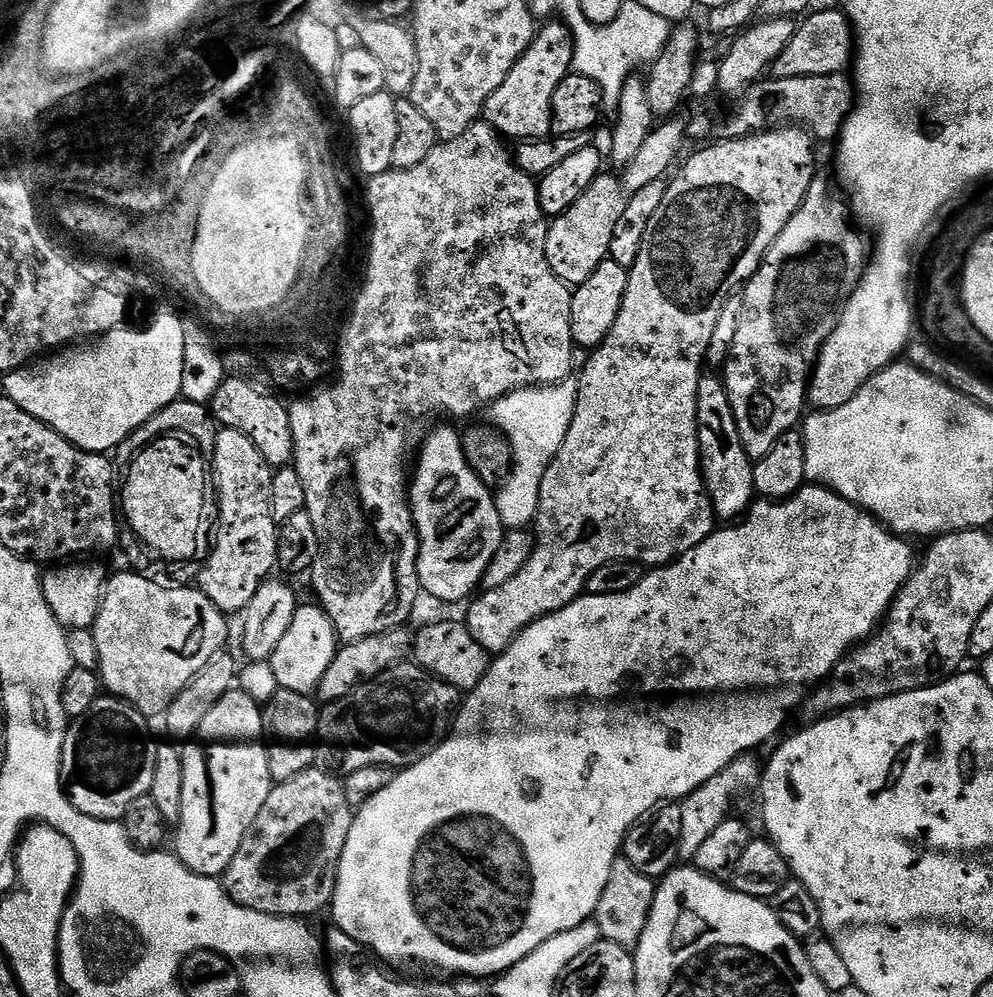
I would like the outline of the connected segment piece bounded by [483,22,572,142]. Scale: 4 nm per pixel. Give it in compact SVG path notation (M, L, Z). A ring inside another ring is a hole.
M559 22L545 24L548 25L537 31L526 54L518 58L514 70L506 74L506 82L490 94L484 107L483 119L486 123L496 129L501 137L512 142L552 135L554 90L558 90L561 82L572 72L572 36L567 26Z

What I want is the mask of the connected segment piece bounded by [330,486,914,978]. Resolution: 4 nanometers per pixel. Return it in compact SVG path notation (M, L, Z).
M805 486L805 487L802 487L802 488L799 488L799 489L798 489L798 491L796 491L796 492L795 492L795 494L794 494L794 495L792 495L792 496L787 496L787 497L786 497L786 498L785 498L785 500L769 500L769 499L767 499L767 498L756 498L756 499L753 499L753 502L752 502L752 504L751 504L751 506L749 506L749 507L748 507L748 511L747 511L747 512L745 512L745 513L744 513L744 515L743 515L743 517L742 517L742 519L741 519L741 520L740 520L740 521L739 521L739 522L732 522L732 523L729 523L729 524L728 524L728 525L727 525L727 526L720 526L720 527L717 527L717 528L716 528L716 529L715 529L715 530L713 530L713 532L712 532L712 533L710 533L710 534L709 534L709 535L708 535L708 537L706 537L706 539L705 539L705 540L704 540L704 541L702 541L702 542L701 542L701 543L700 543L700 544L699 544L699 545L698 545L698 546L694 546L694 547L693 547L693 548L692 548L692 549L691 549L691 550L690 550L690 551L688 551L688 552L687 552L687 553L686 553L686 554L682 554L682 555L681 555L681 556L679 556L679 557L678 557L678 559L676 559L676 560L673 560L673 561L672 561L672 563L670 563L670 564L665 564L665 565L663 565L663 566L656 566L656 567L653 567L653 568L652 568L652 569L651 569L651 571L649 571L649 572L648 572L648 573L647 573L647 574L645 574L645 576L643 576L643 577L642 577L642 578L641 578L641 580L639 580L639 582L638 582L638 583L636 583L636 584L635 584L635 585L634 585L634 587L632 587L632 588L631 588L631 589L630 589L630 590L626 590L626 591L625 591L625 592L623 592L623 593L622 593L622 594L606 594L606 595L605 595L605 596L589 596L589 595L587 595L587 594L584 594L584 595L581 595L581 597L580 597L580 599L578 599L578 600L575 600L575 601L574 601L574 602L570 602L570 603L569 603L569 604L568 604L568 605L566 605L566 607L565 607L565 608L563 608L563 609L562 609L562 610L558 610L558 611L557 611L557 612L555 612L555 613L554 613L554 614L550 614L550 615L549 615L549 616L543 616L543 617L542 617L542 619L541 619L541 620L535 620L535 622L533 622L533 623L532 623L532 625L531 625L531 626L529 626L529 628L527 628L527 629L526 629L526 630L522 630L522 631L521 631L521 632L520 632L520 636L519 636L519 637L518 637L518 639L516 639L516 640L515 640L515 641L514 641L514 643L513 643L513 644L511 644L511 645L510 645L510 647L508 647L508 648L507 648L507 649L506 649L506 651L504 651L504 652L502 652L502 653L499 653L499 655L497 655L497 656L496 656L496 657L495 657L495 659L493 659L493 660L492 660L492 661L491 661L491 663L489 663L489 666L488 666L488 672L487 672L487 674L486 674L486 675L484 675L484 677L483 677L483 678L482 678L482 682L478 682L478 686L477 686L477 687L476 687L476 688L475 688L475 690L474 690L474 691L472 691L472 692L469 692L469 693L467 693L467 695L465 695L465 696L464 696L464 697L463 697L463 700L462 700L462 703L461 703L461 704L460 704L460 705L459 705L459 708L458 708L458 711L457 711L457 713L456 713L456 715L455 715L455 717L454 717L454 723L453 723L453 725L452 725L452 727L451 727L451 729L450 729L450 731L449 731L449 733L448 733L448 738L447 738L447 740L442 740L442 741L440 741L440 745L439 745L439 746L438 746L438 747L437 747L437 748L435 748L435 750L434 750L434 751L432 751L432 753L431 753L431 754L430 754L430 755L429 755L429 756L427 756L427 757L426 757L426 758L422 758L422 759L421 759L421 760L419 760L419 761L418 761L418 763L417 763L417 764L411 764L411 766L410 766L410 767L409 767L409 768L406 768L406 769L403 769L403 770L400 770L400 771L397 771L397 772L396 772L396 773L395 773L395 775L393 775L393 777L392 777L392 781L391 781L391 782L390 782L390 786L386 786L386 790L378 790L378 794L374 794L374 798L370 798L370 799L369 799L369 800L367 800L367 802L365 802L365 804L363 804L363 806L362 806L362 807L360 807L360 808L358 808L358 809L355 809L355 812L354 812L354 815L353 815L353 817L352 817L352 825L351 825L351 826L350 826L350 838L346 838L346 850L342 850L342 858L341 858L341 859L340 859L340 865L339 865L339 866L338 866L338 870L337 870L337 871L336 871L336 889L335 889L335 890L334 890L334 894L333 894L333 895L332 895L332 903L331 903L331 905L330 905L330 913L331 913L331 912L332 912L332 916L333 916L333 918L334 918L334 919L336 919L336 920L333 920L333 921L334 921L334 924L335 924L335 927L337 927L337 928L340 928L340 929L342 929L342 931L344 931L344 932L345 932L345 933L346 933L346 934L350 934L350 938L354 938L354 939L355 939L355 940L357 940L357 942L358 942L358 943L360 943L360 944L362 944L362 945L364 945L364 947L365 947L365 948L367 948L367 949L369 949L369 950L371 950L371 951L372 951L372 952L373 952L373 953L375 953L375 955L376 955L376 956L377 956L377 957L379 957L379 959L380 959L380 960L381 960L381 961L384 961L384 962L389 962L389 961L388 961L388 960L397 960L397 962L398 962L398 963L400 963L400 964L408 964L408 963L412 963L412 964L425 964L425 966L426 966L426 967L428 967L428 968L441 968L441 970L442 970L442 971L444 971L444 972L457 972L457 974L458 974L458 975L457 975L457 977L460 977L460 978L495 978L495 977L497 977L497 976L499 976L499 975L501 975L501 974L503 974L503 973L505 973L505 972L509 972L509 971L510 971L510 970L511 970L511 968L512 968L512 967L513 967L513 966L515 966L515 964L517 964L517 963L518 963L518 962L522 962L522 958L526 958L526 954L530 954L530 953L531 953L531 952L533 952L533 951L534 951L534 950L538 950L538 946L542 946L542 942L546 942L546 941L547 941L547 940L549 940L549 939L550 939L550 938L554 938L554 934L562 934L562 933L563 933L563 932L565 932L565 931L566 931L566 930L574 930L574 926L578 926L578 925L579 925L579 924L581 924L581 923L582 923L582 922L586 922L586 921L587 921L587 920L590 920L590 919L593 919L593 917L595 917L595 915L596 915L596 907L597 907L597 906L598 906L598 898L602 898L602 890L606 890L606 882L610 882L610 870L611 870L611 869L612 869L612 867L613 867L613 866L614 866L614 862L615 862L615 861L616 861L616 859L618 859L618 857L619 857L619 856L620 856L620 855L621 855L621 852L622 852L622 849L623 849L623 846L624 846L624 839L625 839L625 838L626 838L626 834L627 834L627 833L628 833L628 831L630 831L630 830L631 830L631 828L633 828L633 827L634 827L634 826L635 826L635 824L637 824L637 823L638 823L638 822L639 822L639 821L640 821L640 819L641 819L641 818L642 818L642 814L646 814L646 813L647 813L647 812L649 812L649 811L650 811L650 810L654 810L654 809L655 809L655 808L657 808L657 806L658 806L658 805L659 805L659 804L663 804L663 803L665 803L665 802L680 802L680 801L682 801L682 800L683 800L683 799L684 799L684 797L686 797L686 796L688 796L688 795L689 795L689 794L691 794L691 792L692 792L692 791L694 791L694 790L698 790L698 788L699 788L699 787L700 787L700 786L702 786L702 784L703 784L703 783L706 783L706 782L708 782L708 781L709 781L709 780L710 780L710 778L714 778L714 776L715 776L715 775L716 775L716 774L718 774L718 773L719 773L719 772L720 772L720 771L722 771L722 770L726 770L726 768L727 768L727 767L728 767L728 766L730 766L730 764L731 764L731 763L732 763L732 762L734 762L734 761L735 761L735 760L736 760L736 759L737 759L737 758L738 758L738 757L740 757L740 756L742 756L742 755L745 755L745 754L748 754L748 753L751 753L751 752L752 752L752 751L753 751L753 750L756 750L756 749L752 749L752 748L756 748L756 747L758 747L758 746L759 746L759 744L764 744L764 743L766 743L766 742L767 742L767 740L768 740L768 739L770 739L770 738L771 738L771 736L772 736L772 735L774 735L774 734L775 734L775 732L776 732L776 731L778 731L778 730L779 730L779 728L780 728L780 727L782 727L782 726L783 726L783 724L784 724L784 719L786 719L786 718L787 718L787 716L788 716L788 715L790 715L790 714L791 714L791 712L792 712L792 711L794 711L794 710L795 710L795 708L796 708L796 707L798 707L798 706L799 706L799 704L800 704L800 707L801 707L801 705L803 705L803 704L804 704L804 703L805 703L805 700L806 700L806 697L807 697L807 696L808 696L808 695L809 695L809 693L811 693L811 692L812 692L812 691L813 691L813 689L815 689L815 688L816 688L816 687L817 687L817 686L819 686L819 685L821 685L821 684L823 684L823 683L824 683L824 681L825 681L825 680L827 680L827 678L828 678L828 676L829 676L829 674L831 674L831 673L832 673L832 671L833 671L833 670L834 670L834 666L838 666L838 662L839 662L839 661L840 661L840 660L841 660L841 659L842 659L842 657L844 657L844 656L846 656L846 655L848 655L848 653L849 653L849 652L851 652L851 651L852 651L852 649L853 649L853 648L855 648L855 647L856 647L856 645L857 645L857 644L859 644L859 643L861 643L861 642L863 642L863 641L865 641L865 640L867 640L867 639L868 639L868 637L869 637L869 636L871 636L871 635L872 635L872 633L873 633L873 632L875 632L875 631L876 631L876 629L877 629L877 628L879 628L879 626L880 626L880 621L881 621L881 620L883 620L883 619L884 619L884 615L885 615L885 614L886 614L886 613L887 613L887 612L888 612L888 607L890 607L890 606L891 606L891 605L892 605L892 603L893 603L893 602L894 602L894 598L895 598L895 597L896 597L896 596L897 596L897 595L898 595L898 594L899 594L899 593L900 593L900 591L901 591L901 590L902 590L902 586L903 586L903 585L904 585L904 583L905 583L905 582L907 582L907 580L909 580L909 579L910 579L910 578L911 578L911 576L912 576L912 574L913 574L913 571L914 571L914 559L913 559L913 560L912 560L912 548L911 548L911 546L910 546L910 545L908 545L908 544L911 544L911 543L909 543L909 541L908 541L908 540L907 540L907 539L905 539L905 537L903 537L903 536L897 536L897 535L896 535L896 533L895 533L895 532L890 532L890 531L888 531L888 529L887 529L887 528L885 528L885 527L884 527L884 525L883 525L883 524L881 524L881 523L880 523L880 521L879 521L879 520L877 520L877 519L876 519L876 517L875 517L875 516L873 516L873 515L872 515L872 513L871 513L871 512L865 512L865 511L864 511L864 509L862 509L862 508L859 508L859 507L858 507L858 505L857 505L857 504L852 504L852 503L850 503L850 502L849 502L849 501L848 501L848 500L847 500L847 499L846 499L846 498L842 498L842 497L841 497L841 496L840 496L840 495L838 495L838 493L836 493L836 492L832 492L832 491L831 491L831 490L830 490L830 489L828 489L828 488L822 488L822 487L819 487L819 486Z

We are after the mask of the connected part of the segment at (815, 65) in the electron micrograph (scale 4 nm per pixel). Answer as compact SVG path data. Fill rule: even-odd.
M835 7L832 8L826 9L825 12L813 11L803 21L805 24L801 23L797 27L794 38L790 38L790 46L786 46L786 50L782 50L782 54L778 54L778 58L772 63L770 72L773 77L825 76L835 72L844 72L847 64L849 67L853 63L854 33L852 25L848 23L848 18L843 12Z

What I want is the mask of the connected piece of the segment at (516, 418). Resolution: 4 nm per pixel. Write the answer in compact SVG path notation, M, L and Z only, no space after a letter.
M569 378L558 384L520 388L490 405L491 423L506 435L512 447L511 472L495 493L498 514L505 529L524 530L535 521L542 478L558 450L562 450L562 442L566 442L566 432L574 418L576 386L577 381Z

